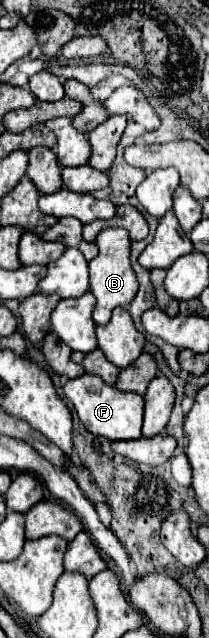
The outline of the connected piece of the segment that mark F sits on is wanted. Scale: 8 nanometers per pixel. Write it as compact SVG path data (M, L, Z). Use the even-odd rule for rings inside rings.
M83 374L79 378L69 380L63 386L63 392L75 406L79 420L85 424L85 428L91 434L105 436L109 440L135 440L141 436L141 424L143 424L143 396L141 394L121 392L119 388L109 386L103 380L99 380L99 376L91 376L91 374Z

